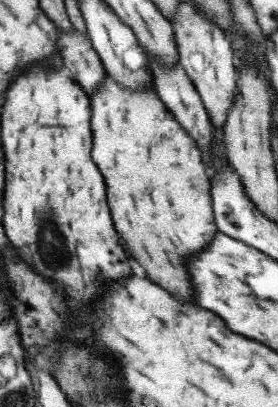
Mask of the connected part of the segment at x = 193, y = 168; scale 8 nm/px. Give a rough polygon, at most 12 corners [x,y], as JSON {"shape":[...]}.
{"shape":[[105,74],[90,157],[154,283],[216,231],[196,142],[150,88]]}

